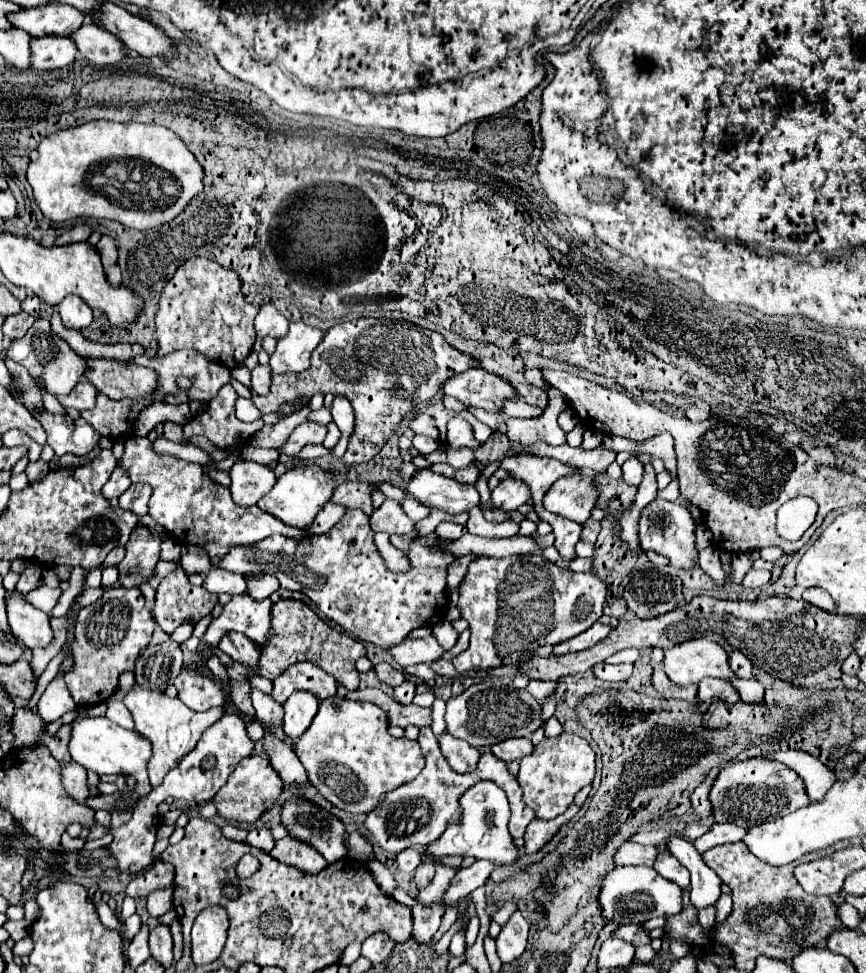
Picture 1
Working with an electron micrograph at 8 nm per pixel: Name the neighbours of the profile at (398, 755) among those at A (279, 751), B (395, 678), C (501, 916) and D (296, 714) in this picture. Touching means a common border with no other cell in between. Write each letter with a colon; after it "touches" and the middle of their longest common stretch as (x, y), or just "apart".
A: touches (302, 764)
B: apart
C: apart
D: touches (310, 723)

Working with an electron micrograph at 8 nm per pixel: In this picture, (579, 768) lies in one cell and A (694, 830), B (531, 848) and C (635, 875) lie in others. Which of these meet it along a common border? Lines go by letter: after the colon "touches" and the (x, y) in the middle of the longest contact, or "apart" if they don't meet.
A: apart
B: touches (552, 817)
C: apart

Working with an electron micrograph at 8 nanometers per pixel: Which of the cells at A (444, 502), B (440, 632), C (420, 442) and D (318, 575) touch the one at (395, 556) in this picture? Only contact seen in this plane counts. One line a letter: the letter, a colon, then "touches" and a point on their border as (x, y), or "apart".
A: apart
B: apart
C: apart
D: touches (385, 562)

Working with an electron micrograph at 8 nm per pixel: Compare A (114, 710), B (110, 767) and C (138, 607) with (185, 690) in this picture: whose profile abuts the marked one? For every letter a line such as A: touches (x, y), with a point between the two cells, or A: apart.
A: apart
B: apart
C: apart

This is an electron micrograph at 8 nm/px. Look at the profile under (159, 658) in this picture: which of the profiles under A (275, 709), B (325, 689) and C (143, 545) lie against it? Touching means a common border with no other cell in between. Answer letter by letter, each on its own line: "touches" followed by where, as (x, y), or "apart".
A: apart
B: apart
C: apart

